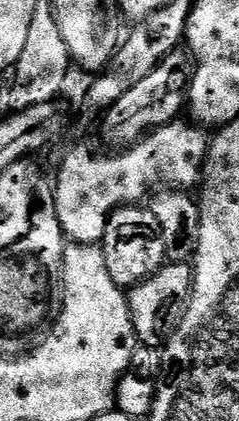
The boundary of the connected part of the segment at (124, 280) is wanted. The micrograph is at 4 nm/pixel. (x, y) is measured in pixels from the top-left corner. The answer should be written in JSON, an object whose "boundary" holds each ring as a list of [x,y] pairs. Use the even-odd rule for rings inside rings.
{"boundary":[[[146,205],[122,207],[119,211],[113,211],[100,246],[108,273],[112,273],[112,281],[116,281],[116,285],[123,289],[143,283],[167,262],[160,222]]]}

